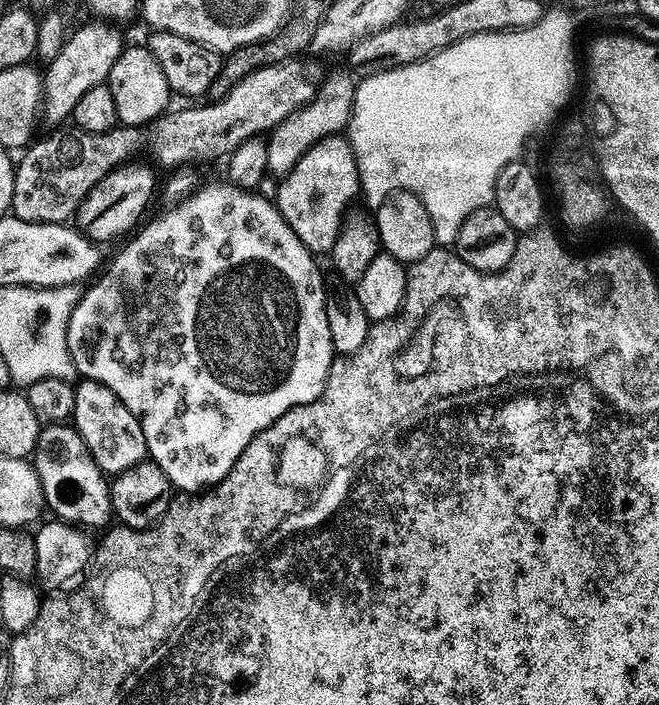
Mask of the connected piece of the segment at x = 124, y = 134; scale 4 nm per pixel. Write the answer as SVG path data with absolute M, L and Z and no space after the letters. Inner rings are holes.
M117 126L108 132L84 132L78 127L73 127L72 132L60 131L64 130L53 131L56 132L53 136L46 137L34 148L29 147L23 153L25 156L15 165L10 212L18 220L54 224L71 221L76 215L77 208L86 198L86 194L90 194L90 190L94 190L94 186L98 186L98 182L102 182L102 178L106 178L135 157L132 155L135 154L136 147L140 144L140 134L142 134L140 128L127 126Z

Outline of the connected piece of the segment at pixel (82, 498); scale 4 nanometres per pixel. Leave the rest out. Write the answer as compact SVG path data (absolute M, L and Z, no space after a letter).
M73 425L43 427L32 455L32 465L40 478L45 505L50 512L54 511L52 513L57 519L86 528L105 527L111 521L113 511L109 481Z

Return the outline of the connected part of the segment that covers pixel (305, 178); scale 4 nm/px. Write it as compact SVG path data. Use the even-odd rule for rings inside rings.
M340 134L320 140L310 150L306 150L302 158L298 158L298 162L279 184L274 203L294 234L302 238L304 245L313 254L331 253L340 233L340 225L349 211L348 203L360 192L360 171L356 169L356 155L351 143Z

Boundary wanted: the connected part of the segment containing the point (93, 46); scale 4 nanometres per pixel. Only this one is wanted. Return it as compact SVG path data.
M102 22L84 24L76 33L69 35L64 41L62 50L52 60L47 61L42 72L42 120L52 126L60 126L72 115L74 106L78 106L78 98L86 94L94 86L105 83L122 51L120 36L111 32Z

